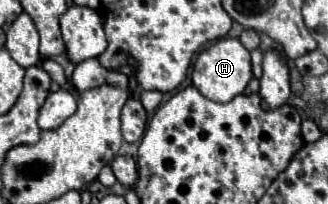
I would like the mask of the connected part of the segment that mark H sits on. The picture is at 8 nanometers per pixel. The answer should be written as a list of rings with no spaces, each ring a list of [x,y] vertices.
[[[221,38],[217,42],[213,42],[209,48],[205,48],[199,58],[195,60],[193,72],[191,72],[191,80],[193,86],[199,88],[199,92],[213,100],[213,102],[229,102],[235,96],[239,96],[247,82],[253,78],[251,72],[251,58],[249,58],[249,50],[245,50],[245,46],[241,46],[241,42],[237,38]]]

